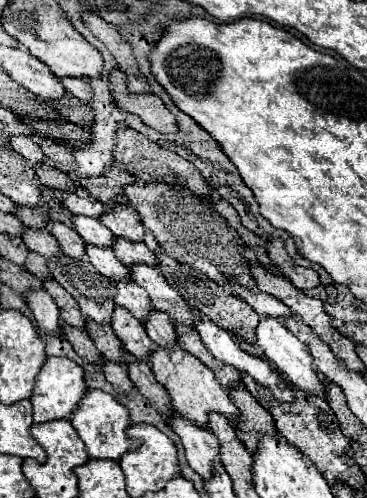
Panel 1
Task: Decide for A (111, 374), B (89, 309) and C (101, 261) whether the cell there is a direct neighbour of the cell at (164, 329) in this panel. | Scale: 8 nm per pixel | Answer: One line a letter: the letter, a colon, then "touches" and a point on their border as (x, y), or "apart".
A: apart
B: apart
C: apart

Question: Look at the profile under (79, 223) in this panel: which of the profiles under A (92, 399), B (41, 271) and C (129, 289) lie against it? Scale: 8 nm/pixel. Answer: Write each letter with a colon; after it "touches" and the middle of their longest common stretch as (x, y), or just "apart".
A: apart
B: apart
C: apart

